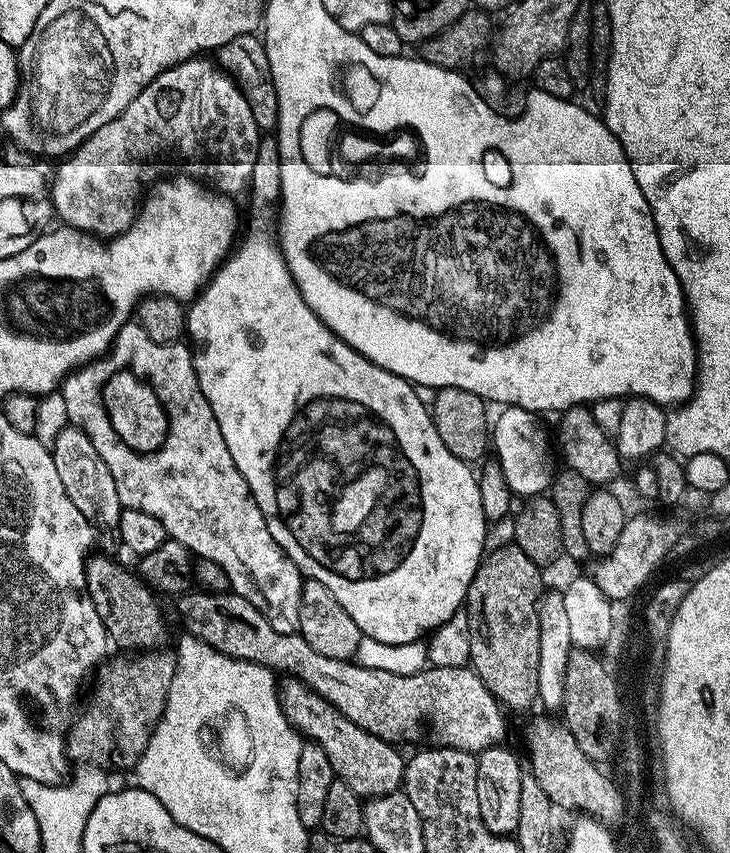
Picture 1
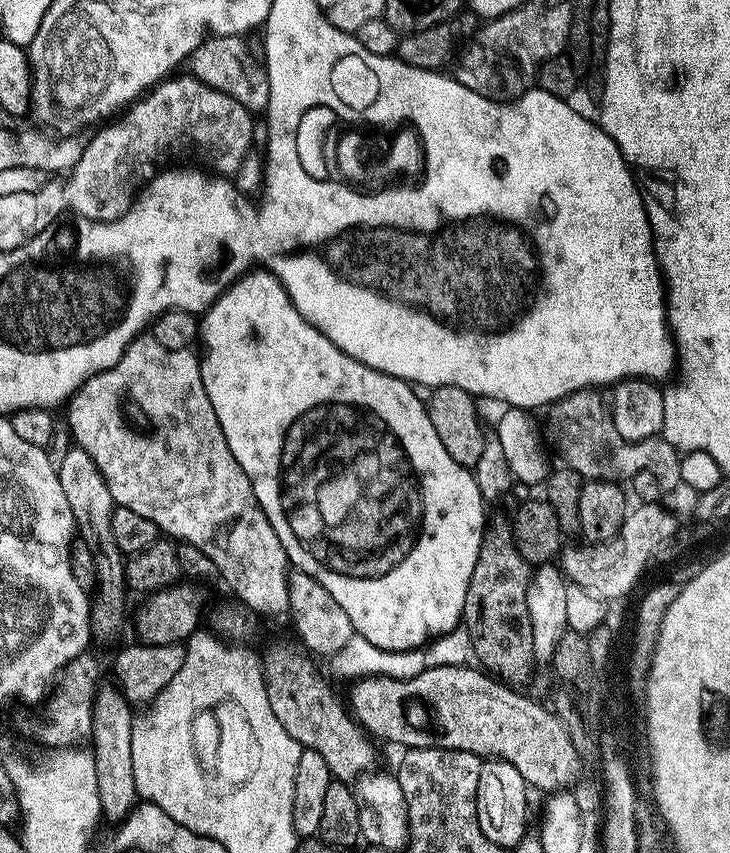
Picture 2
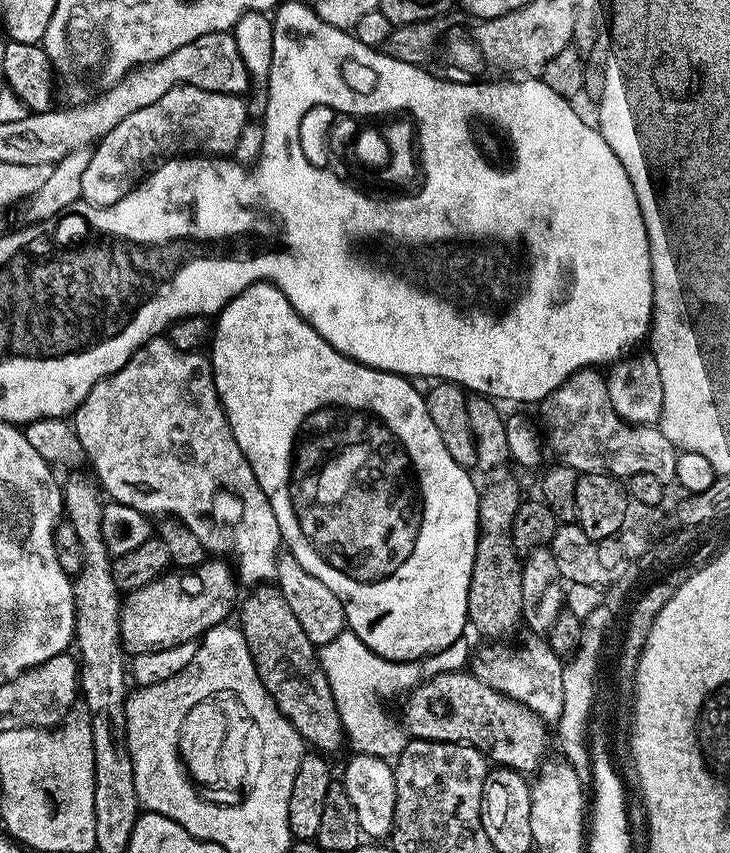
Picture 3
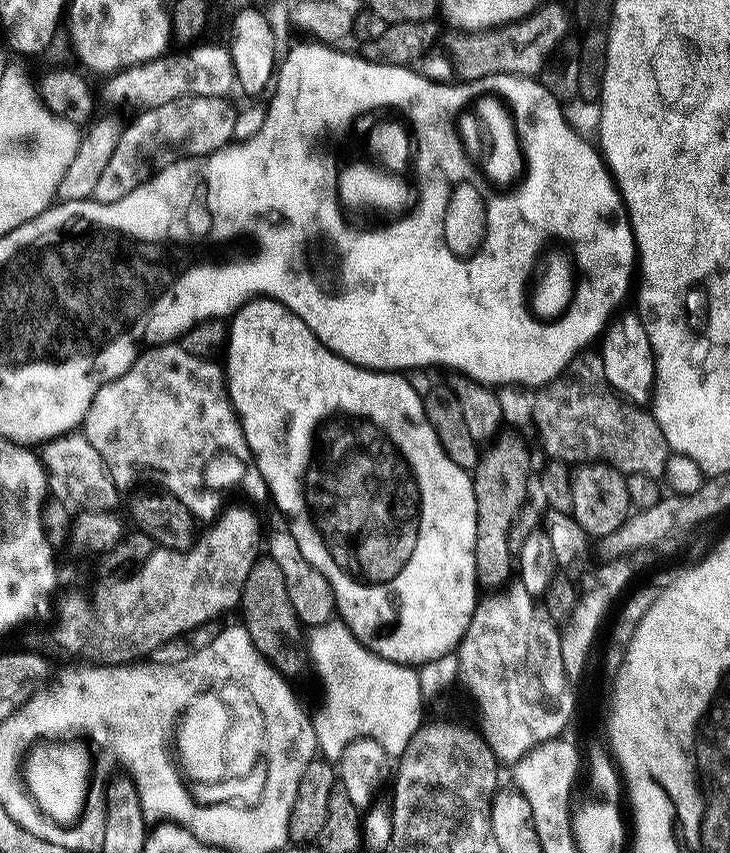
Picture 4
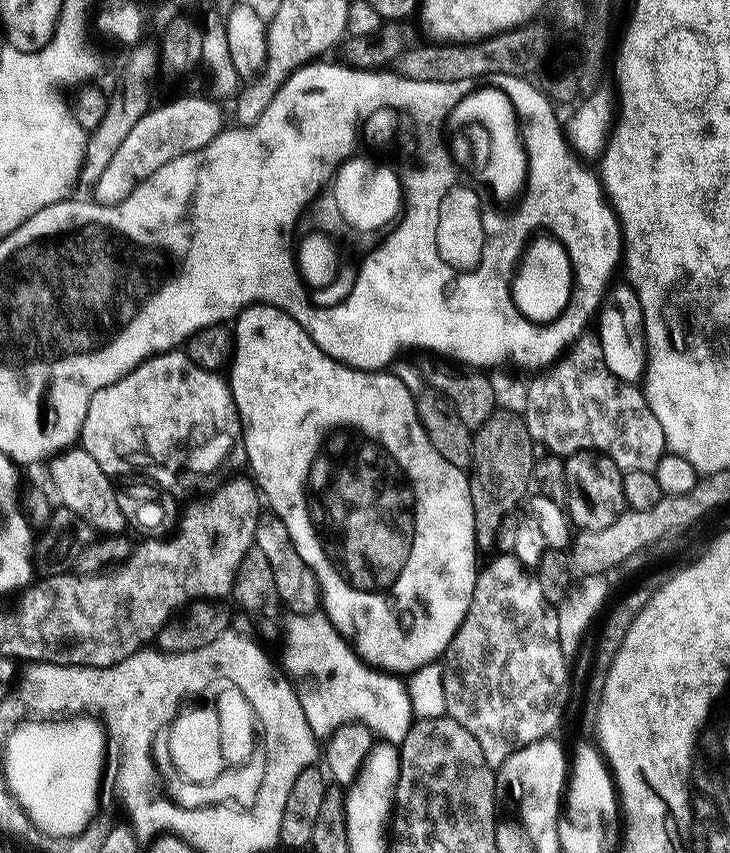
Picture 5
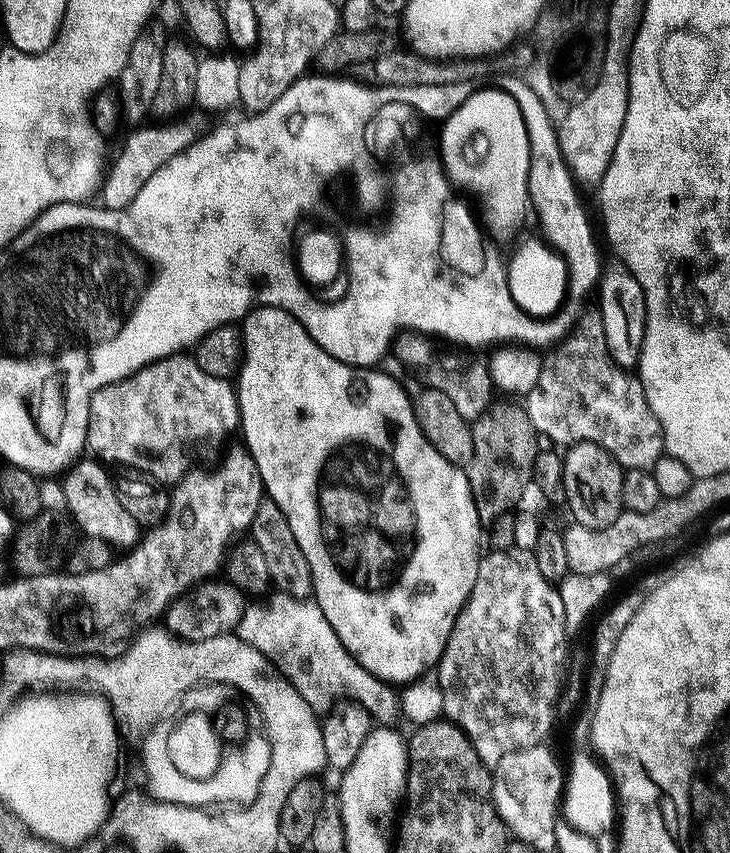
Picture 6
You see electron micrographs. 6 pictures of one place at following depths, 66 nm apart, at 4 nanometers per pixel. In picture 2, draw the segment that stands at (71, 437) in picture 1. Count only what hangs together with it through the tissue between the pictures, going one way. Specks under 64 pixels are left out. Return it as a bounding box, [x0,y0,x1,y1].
[59,446,130,641]

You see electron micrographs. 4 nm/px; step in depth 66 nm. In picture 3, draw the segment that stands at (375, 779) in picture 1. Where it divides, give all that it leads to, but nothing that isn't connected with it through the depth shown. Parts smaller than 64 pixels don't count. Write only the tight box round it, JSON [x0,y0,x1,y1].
[238,583,345,753]

